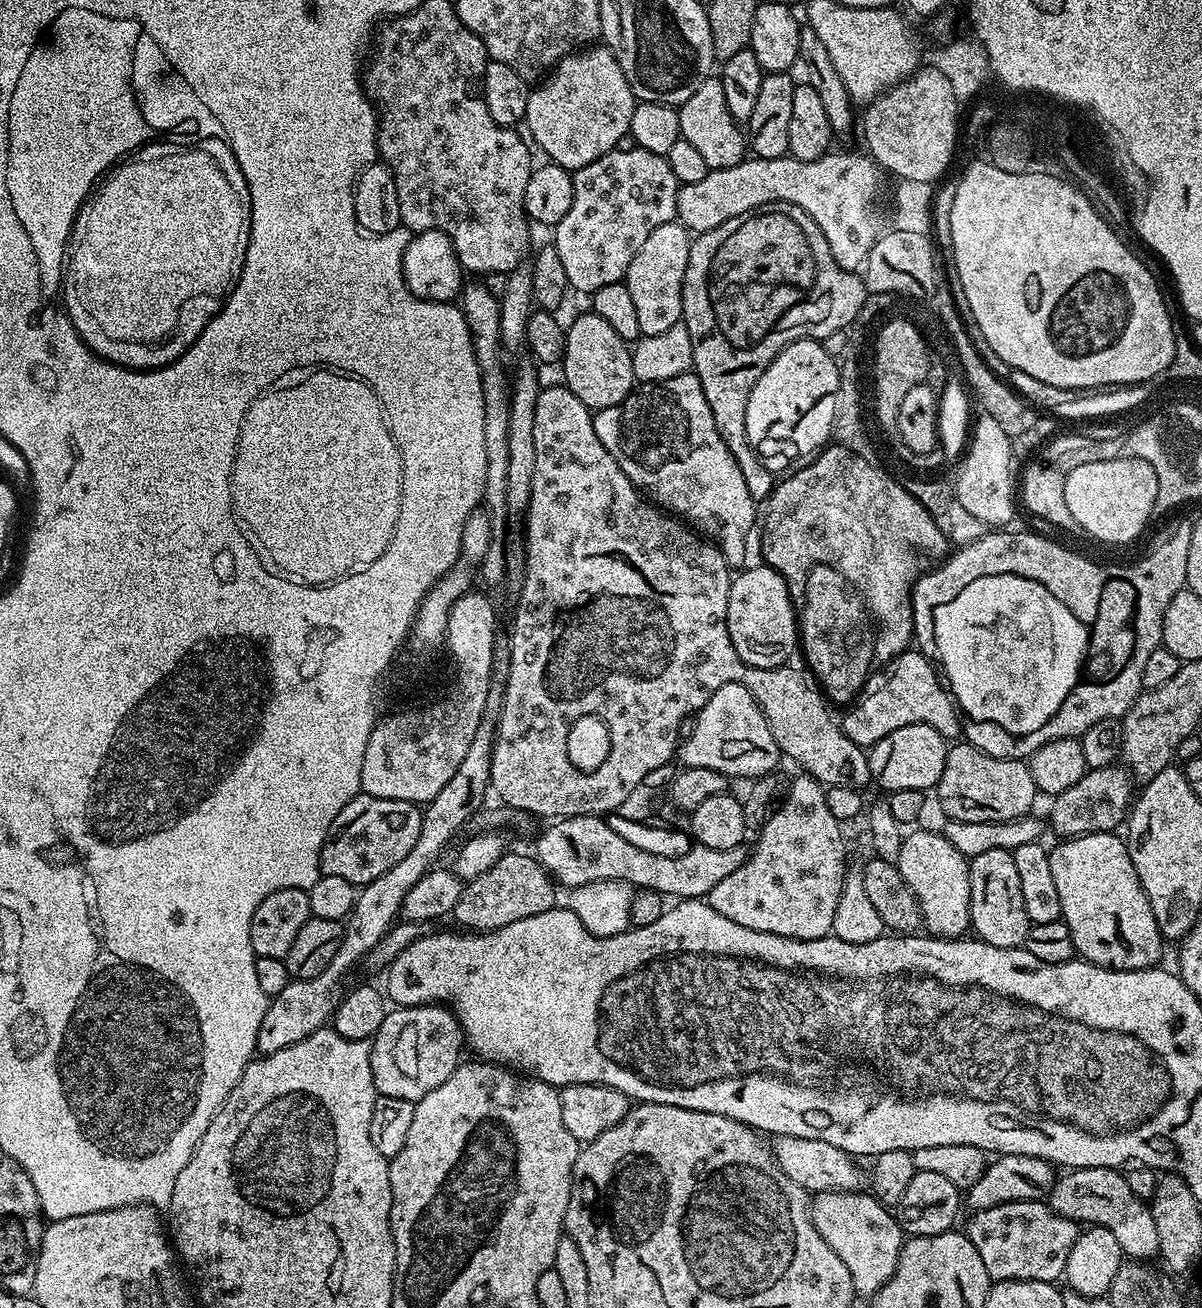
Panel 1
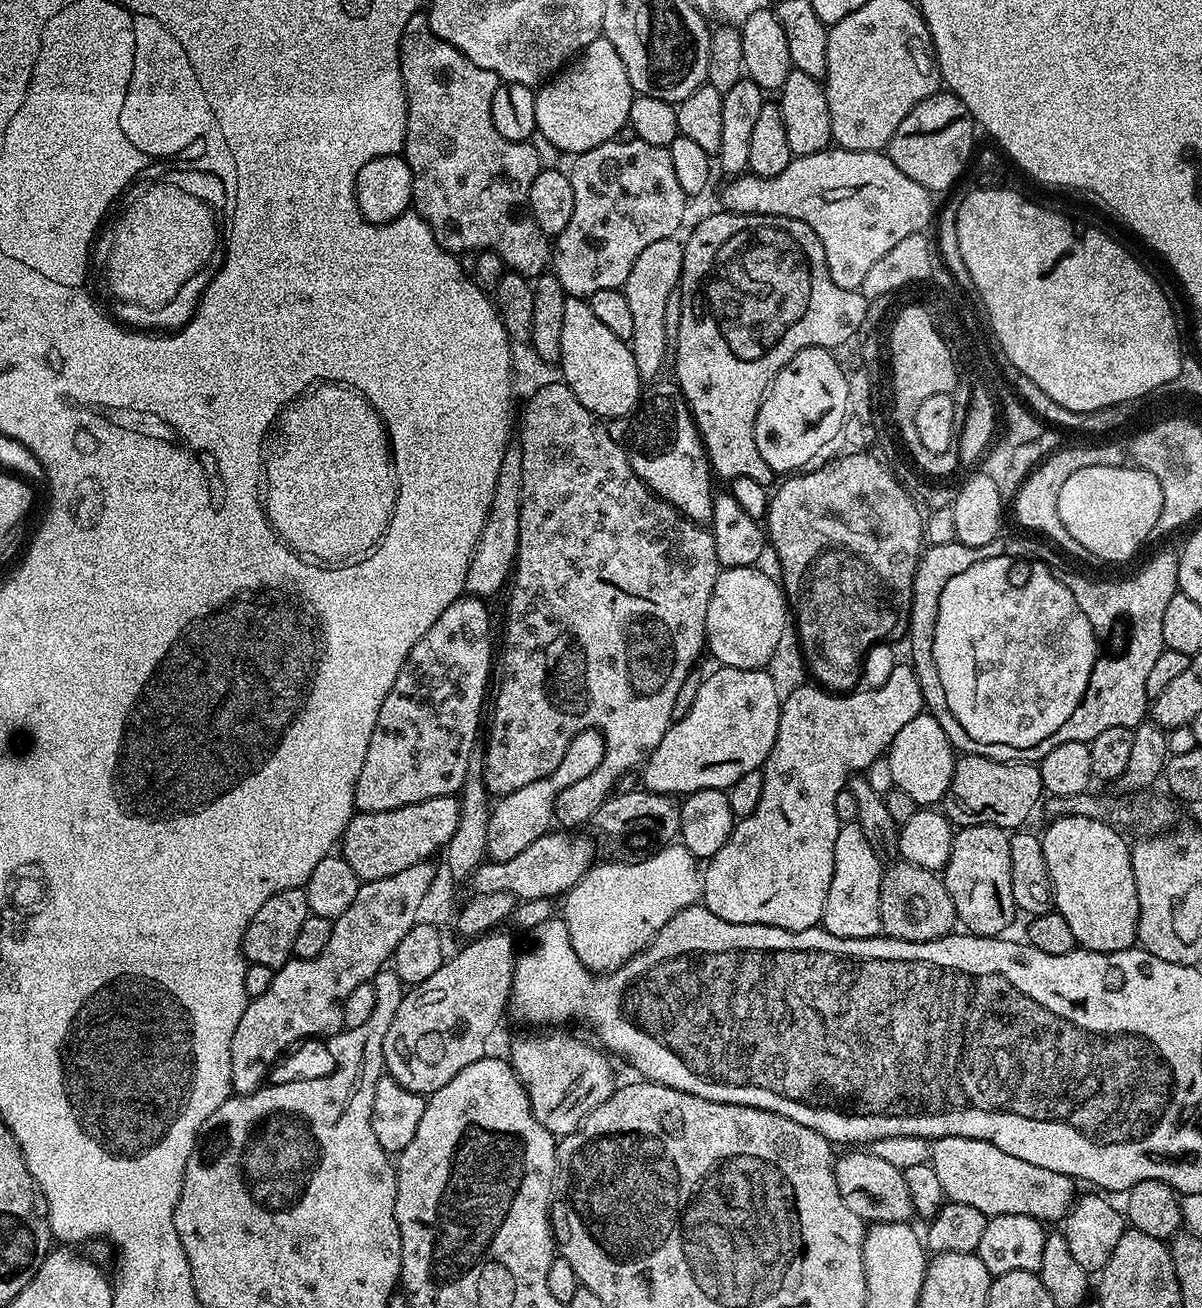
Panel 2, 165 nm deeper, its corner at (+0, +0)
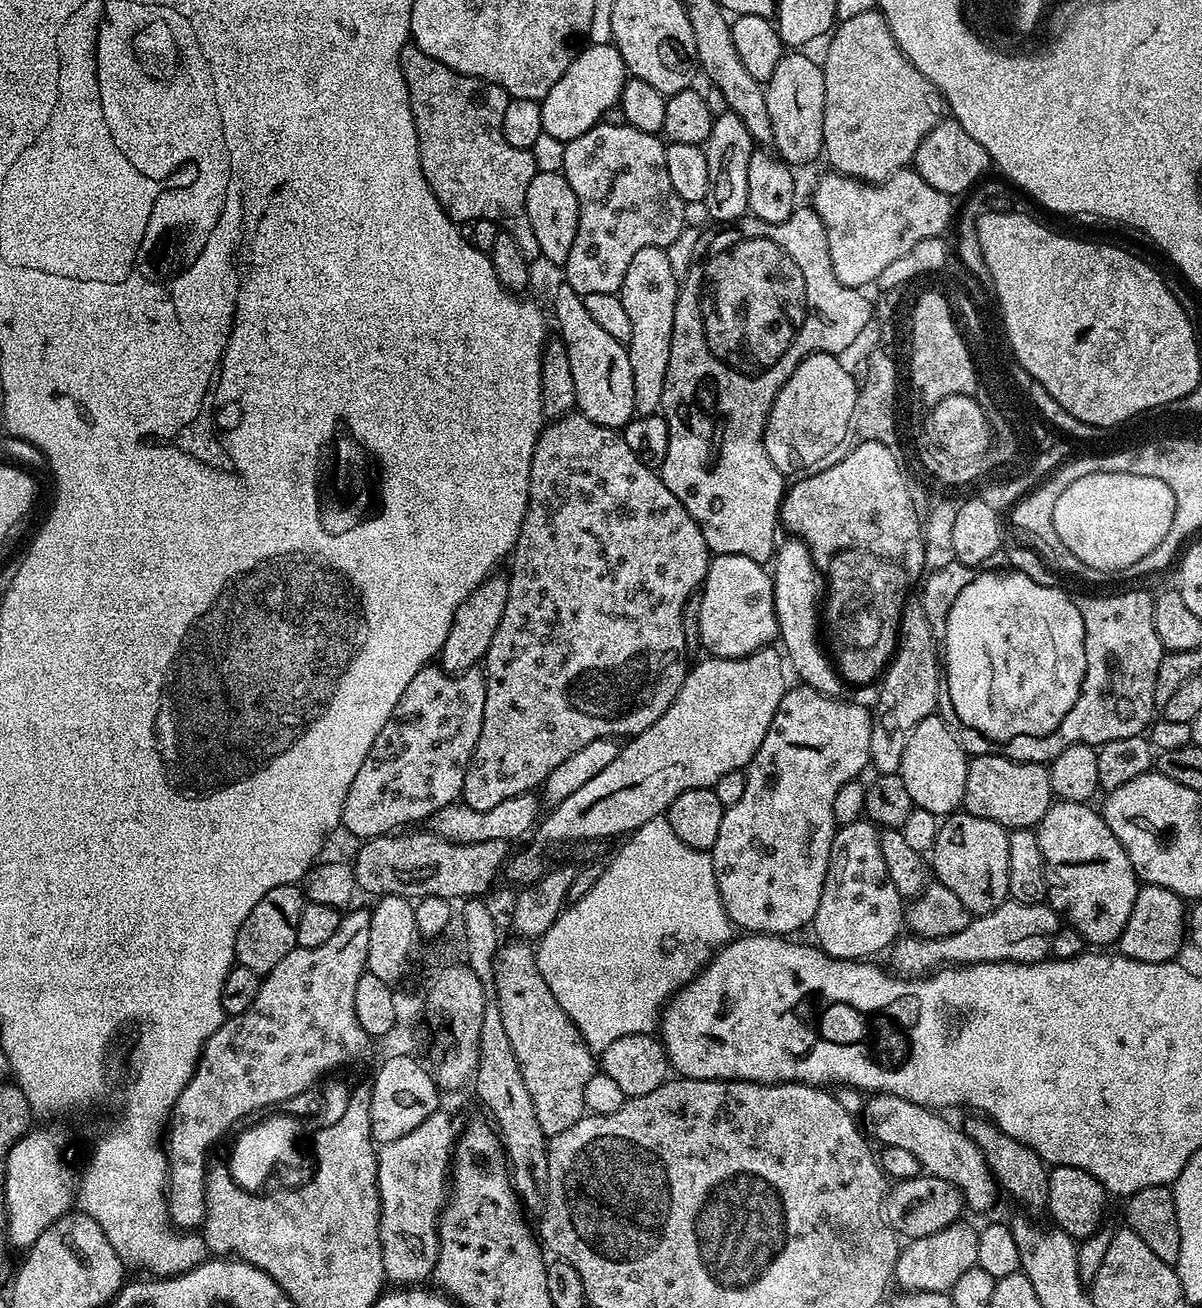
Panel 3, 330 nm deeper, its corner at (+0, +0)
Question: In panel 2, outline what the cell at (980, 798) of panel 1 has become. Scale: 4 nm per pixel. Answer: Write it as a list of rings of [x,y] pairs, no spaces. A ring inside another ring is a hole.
[[[964,754],[954,766],[948,793],[942,801],[942,811],[956,826],[969,828],[993,824],[1005,830],[1016,830],[1027,825],[1024,823],[1031,818],[1043,792],[1044,783],[1035,763],[991,760],[988,754]]]

